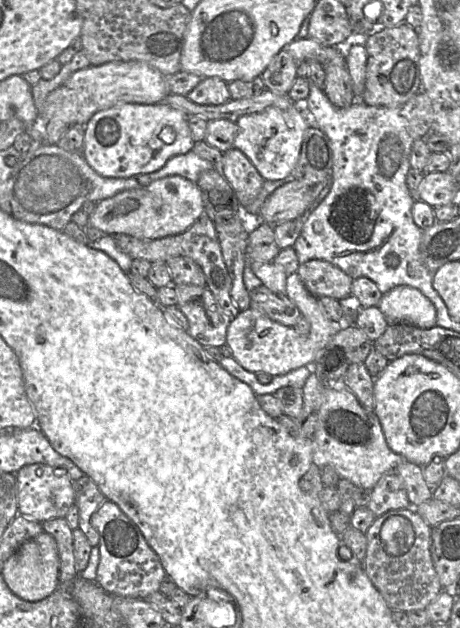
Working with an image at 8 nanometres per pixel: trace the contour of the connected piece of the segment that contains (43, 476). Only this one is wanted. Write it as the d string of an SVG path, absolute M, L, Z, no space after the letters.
M35 463L23 466L16 473L18 514L37 522L63 518L75 502L73 481L66 473L49 465Z

